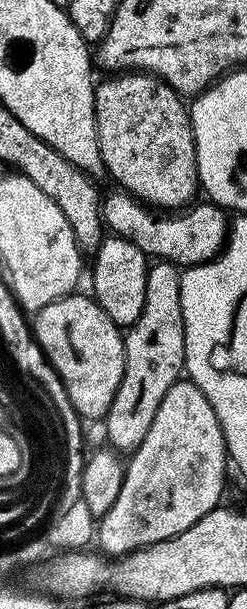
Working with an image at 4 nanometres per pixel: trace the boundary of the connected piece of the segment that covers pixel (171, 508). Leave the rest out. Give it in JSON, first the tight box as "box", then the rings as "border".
{"box":[95,380,227,558],"border":[[[177,380],[163,394],[147,438],[128,457],[119,498],[96,525],[95,540],[101,543],[100,551],[121,558],[195,526],[203,514],[222,503],[225,464],[227,468],[225,435],[211,402],[192,380]]]}

